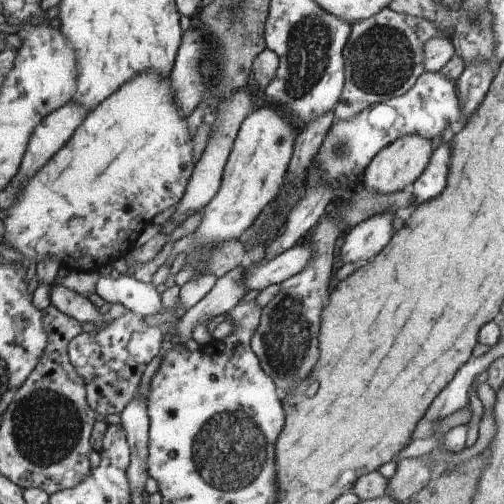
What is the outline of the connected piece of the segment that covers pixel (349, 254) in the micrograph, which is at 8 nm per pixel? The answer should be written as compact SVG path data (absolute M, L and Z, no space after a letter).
M383 212L369 218L367 221L358 221L357 225L348 230L339 255L343 264L356 263L376 257L392 238L392 212Z

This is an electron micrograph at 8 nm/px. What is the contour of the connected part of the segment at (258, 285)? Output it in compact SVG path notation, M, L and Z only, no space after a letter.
M312 241L293 246L267 264L261 264L261 266L249 265L247 267L249 272L245 276L247 290L257 290L261 293L269 286L282 284L295 274L303 272L303 268L307 268L307 264L311 264L311 260L313 260L311 256L313 256Z

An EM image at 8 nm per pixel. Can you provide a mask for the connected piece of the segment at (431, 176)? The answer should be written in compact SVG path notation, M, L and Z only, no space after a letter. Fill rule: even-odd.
M439 144L432 151L428 166L425 166L424 173L413 182L409 189L413 192L415 200L413 205L427 202L435 198L443 188L445 188L445 178L447 178L447 162L449 162L449 145Z

